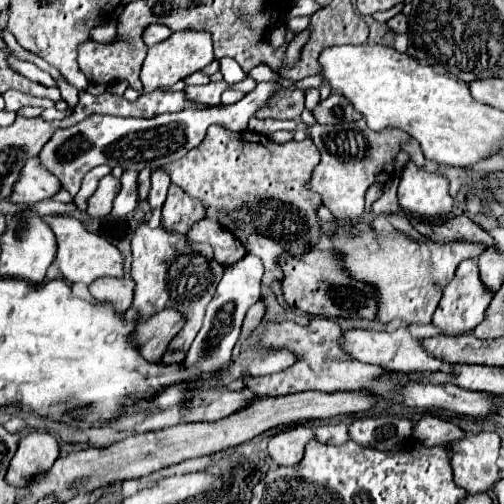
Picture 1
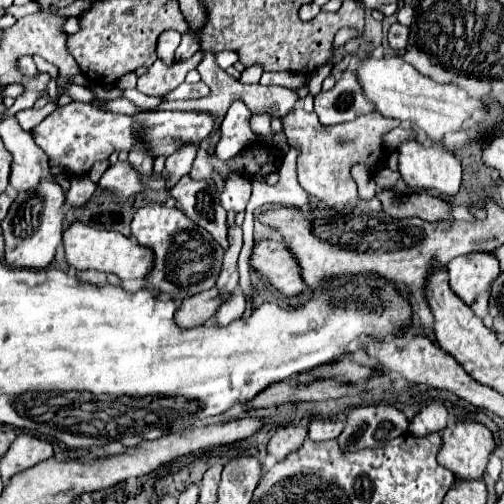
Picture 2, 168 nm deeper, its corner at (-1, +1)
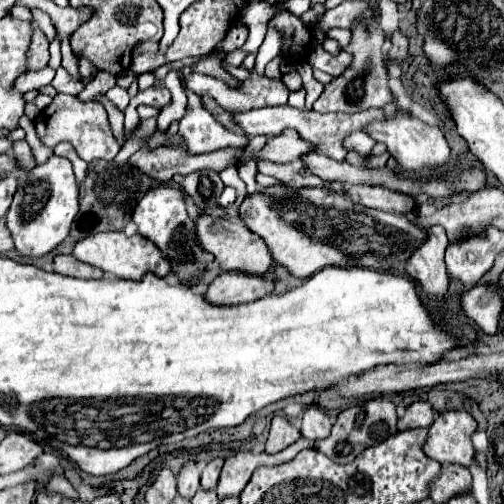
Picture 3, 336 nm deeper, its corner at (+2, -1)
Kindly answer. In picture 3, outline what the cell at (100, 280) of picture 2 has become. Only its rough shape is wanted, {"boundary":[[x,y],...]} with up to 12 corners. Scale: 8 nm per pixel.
{"boundary":[[56,255],[54,271],[78,279],[102,279],[104,273],[72,255]]}

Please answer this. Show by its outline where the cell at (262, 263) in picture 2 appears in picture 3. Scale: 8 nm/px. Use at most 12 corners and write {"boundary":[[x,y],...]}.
{"boundary":[[200,215],[196,237],[224,271],[266,275],[268,245],[240,217]]}

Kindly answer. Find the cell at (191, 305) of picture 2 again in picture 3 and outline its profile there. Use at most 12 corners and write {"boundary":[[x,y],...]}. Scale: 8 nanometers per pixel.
{"boundary":[[224,273],[204,297],[212,305],[256,301],[274,281],[246,273]]}

